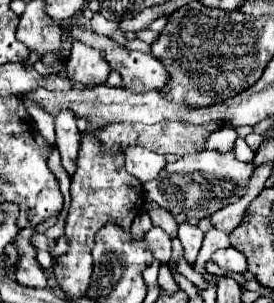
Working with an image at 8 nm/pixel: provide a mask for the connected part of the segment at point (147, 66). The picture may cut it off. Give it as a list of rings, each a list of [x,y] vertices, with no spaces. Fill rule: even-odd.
[[[69,26],[69,32],[73,40],[87,42],[89,46],[101,50],[109,62],[111,68],[119,70],[123,84],[129,86],[129,90],[141,92],[141,90],[159,90],[167,84],[167,72],[159,60],[155,60],[151,54],[125,50],[121,44],[113,39],[95,34],[91,30]]]

